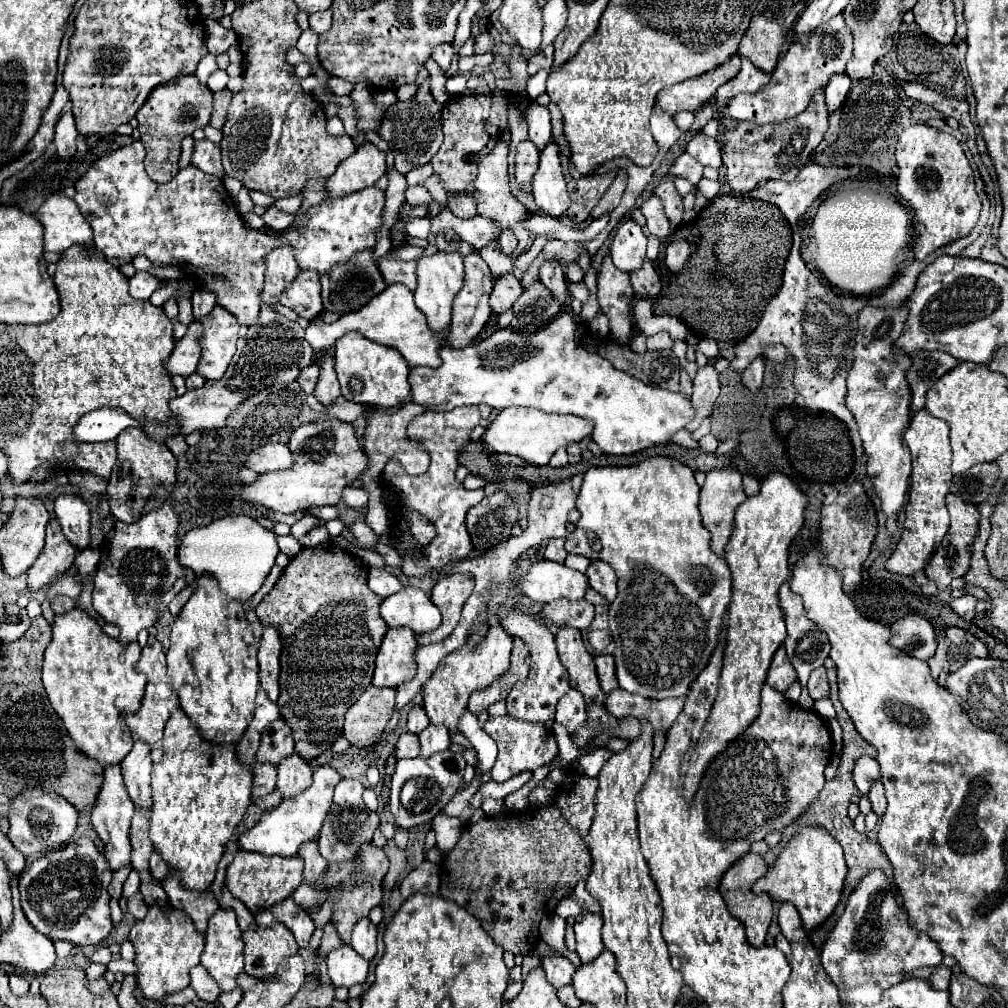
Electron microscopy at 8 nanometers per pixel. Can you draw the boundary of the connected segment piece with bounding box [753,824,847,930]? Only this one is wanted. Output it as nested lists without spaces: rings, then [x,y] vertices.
[[[801,826],[799,832],[793,834],[793,838],[787,842],[787,846],[781,850],[773,866],[769,866],[767,874],[753,884],[753,892],[767,892],[769,896],[777,900],[793,902],[799,910],[803,924],[807,930],[819,926],[827,920],[827,916],[833,912],[833,908],[839,902],[843,880],[847,874],[845,858],[841,846],[817,826]]]

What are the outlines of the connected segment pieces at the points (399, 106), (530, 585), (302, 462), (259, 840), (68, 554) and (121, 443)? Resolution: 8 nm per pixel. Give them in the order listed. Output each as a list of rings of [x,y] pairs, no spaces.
[[[431,90],[429,92],[417,92],[411,100],[407,102],[395,102],[393,106],[387,108],[385,120],[381,122],[379,134],[381,138],[389,144],[393,156],[395,156],[395,170],[399,174],[407,174],[413,168],[425,166],[431,162],[431,158],[437,154],[443,142],[443,132],[441,132],[441,104],[435,102]]]
[[[553,560],[535,562],[523,578],[523,592],[539,604],[559,598],[581,600],[585,596],[587,576]]]
[[[325,418],[325,422],[319,424],[301,424],[293,432],[293,440],[287,444],[293,452],[293,468],[265,472],[259,474],[255,482],[243,484],[239,494],[245,502],[261,504],[283,514],[297,510],[307,512],[311,506],[337,504],[341,500],[343,488],[349,486],[367,468],[367,458],[361,450],[361,444],[355,440],[353,426],[335,418]]]
[[[319,766],[313,772],[313,784],[299,792],[293,798],[283,798],[277,808],[263,812],[261,820],[237,838],[239,846],[249,852],[263,852],[263,854],[279,854],[279,856],[293,856],[297,854],[299,846],[311,838],[315,838],[321,830],[323,818],[333,804],[333,788],[341,780],[341,774],[333,766]]]
[[[51,520],[47,526],[47,540],[45,548],[39,554],[39,558],[33,562],[33,566],[27,570],[27,584],[31,590],[39,590],[41,586],[51,584],[57,576],[65,574],[71,566],[75,556],[79,554],[79,548],[67,542],[67,536],[63,536],[59,522]]]
[[[125,428],[115,442],[117,442],[117,460],[107,486],[109,506],[111,514],[117,520],[131,524],[141,516],[141,510],[157,484],[171,486],[175,482],[177,460],[165,444],[149,438],[141,428]]]

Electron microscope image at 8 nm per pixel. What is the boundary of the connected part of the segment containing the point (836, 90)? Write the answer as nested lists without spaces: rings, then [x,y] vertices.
[[[847,74],[833,76],[829,80],[829,84],[825,88],[825,102],[827,102],[829,112],[835,112],[843,104],[843,100],[845,100],[849,90],[851,90],[851,80],[849,80]]]

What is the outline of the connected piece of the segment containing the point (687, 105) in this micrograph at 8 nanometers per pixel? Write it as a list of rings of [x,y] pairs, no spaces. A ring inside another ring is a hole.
[[[733,54],[725,64],[717,66],[701,76],[695,76],[695,78],[683,80],[681,84],[663,88],[657,94],[657,104],[669,114],[677,114],[681,110],[695,112],[699,106],[703,106],[705,102],[709,102],[715,96],[715,92],[721,84],[725,84],[727,80],[737,76],[739,68],[741,68],[739,56]]]

